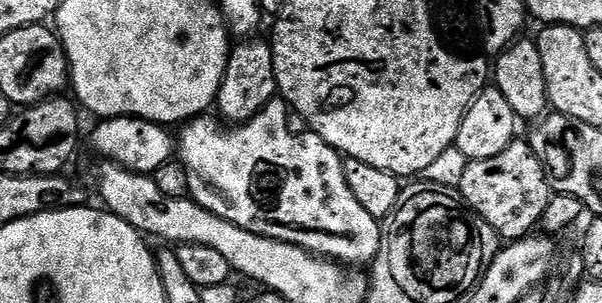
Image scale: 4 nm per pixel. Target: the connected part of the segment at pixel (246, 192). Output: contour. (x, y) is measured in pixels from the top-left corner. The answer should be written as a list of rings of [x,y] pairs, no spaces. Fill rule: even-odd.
[[[274,97],[258,115],[245,123],[228,127],[217,117],[188,120],[180,128],[181,135],[179,131],[179,161],[187,169],[190,196],[203,209],[251,233],[302,247],[313,255],[353,269],[364,268],[361,266],[371,262],[376,255],[378,258],[382,250],[382,224],[355,201],[355,193],[351,193],[351,185],[347,185],[341,152],[327,145],[327,141],[314,131],[305,129],[302,135],[289,131],[288,114],[285,100]]]

